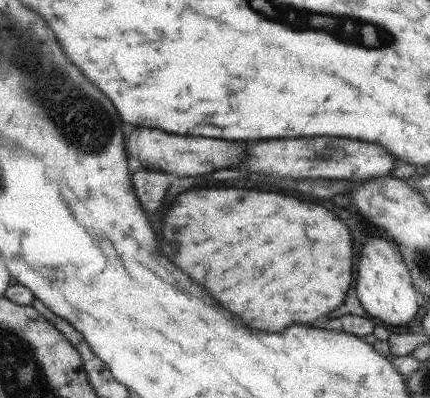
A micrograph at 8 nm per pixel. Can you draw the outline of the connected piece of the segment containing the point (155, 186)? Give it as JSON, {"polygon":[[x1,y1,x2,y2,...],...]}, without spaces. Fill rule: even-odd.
{"polygon":[[135,171,132,175,133,187,140,204,145,211,157,211,163,207,163,197,170,187,171,181,161,173,149,173,149,171]]}

